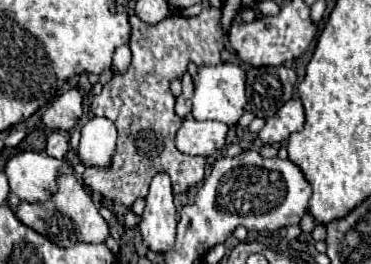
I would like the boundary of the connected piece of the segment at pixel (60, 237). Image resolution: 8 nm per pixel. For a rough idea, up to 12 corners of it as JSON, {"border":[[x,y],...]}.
{"border":[[76,176],[16,218],[56,246],[104,242],[106,220]]}

